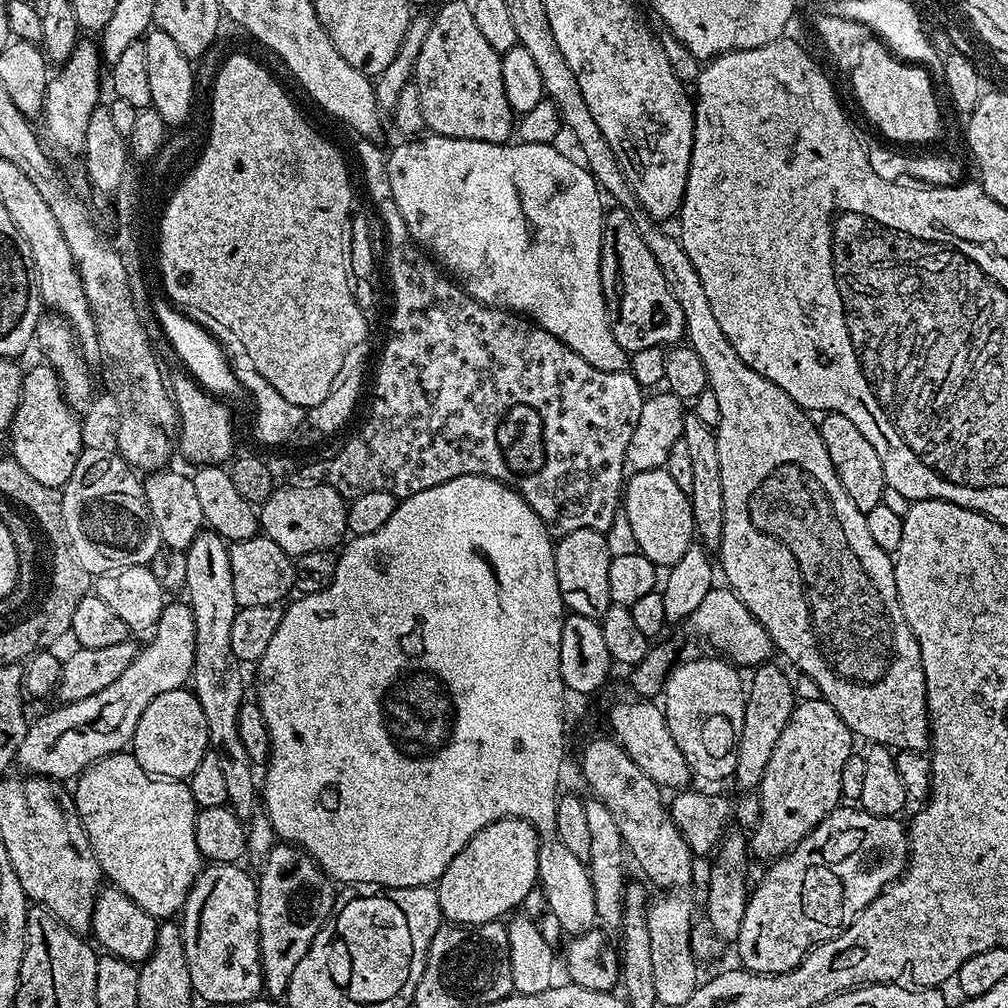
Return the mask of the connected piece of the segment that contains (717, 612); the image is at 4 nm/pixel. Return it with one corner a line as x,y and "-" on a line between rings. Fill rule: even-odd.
714,586
709,590
706,598
702,598
701,604
698,605
698,610
694,610
694,614
688,617
686,624
687,627
692,627
692,632
698,639
705,640
712,648
717,648
720,651
717,653
733,665
759,666
773,659
774,645
770,634
764,629
762,622
758,622
758,618
750,614
738,594
727,586

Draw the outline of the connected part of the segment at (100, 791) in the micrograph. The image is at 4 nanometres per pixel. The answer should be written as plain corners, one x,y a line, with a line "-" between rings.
125,750
91,764
86,771
80,773
75,784
76,812
107,883
119,892
125,892
139,908
151,916
175,917
172,915
175,912
177,915
183,909
188,891
202,871
202,857
194,838
198,809
187,783
152,776
142,770
142,766
138,766
131,751

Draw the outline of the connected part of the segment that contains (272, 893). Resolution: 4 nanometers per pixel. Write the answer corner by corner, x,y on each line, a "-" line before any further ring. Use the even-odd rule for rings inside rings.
276,842
270,850
268,860
259,869
260,901
258,910
260,911
260,939
263,941
260,946
260,971
264,973
263,991
269,997
280,998
287,993
288,979
294,974
294,966
298,966
298,962
302,962
306,950
310,950
324,921
332,914
334,903
332,887
334,887
333,881
320,869
319,864
303,848
291,842
-
295,932
300,935
300,945
291,944
288,941

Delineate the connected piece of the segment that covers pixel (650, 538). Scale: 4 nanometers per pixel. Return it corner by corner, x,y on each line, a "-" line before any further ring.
663,467
646,469
645,472
633,471
627,477
626,487
622,492
622,510
630,520
639,552
650,558
652,564
678,564
686,550
693,547
696,527
692,501
689,493
682,491
678,482
674,482
674,478
670,478

